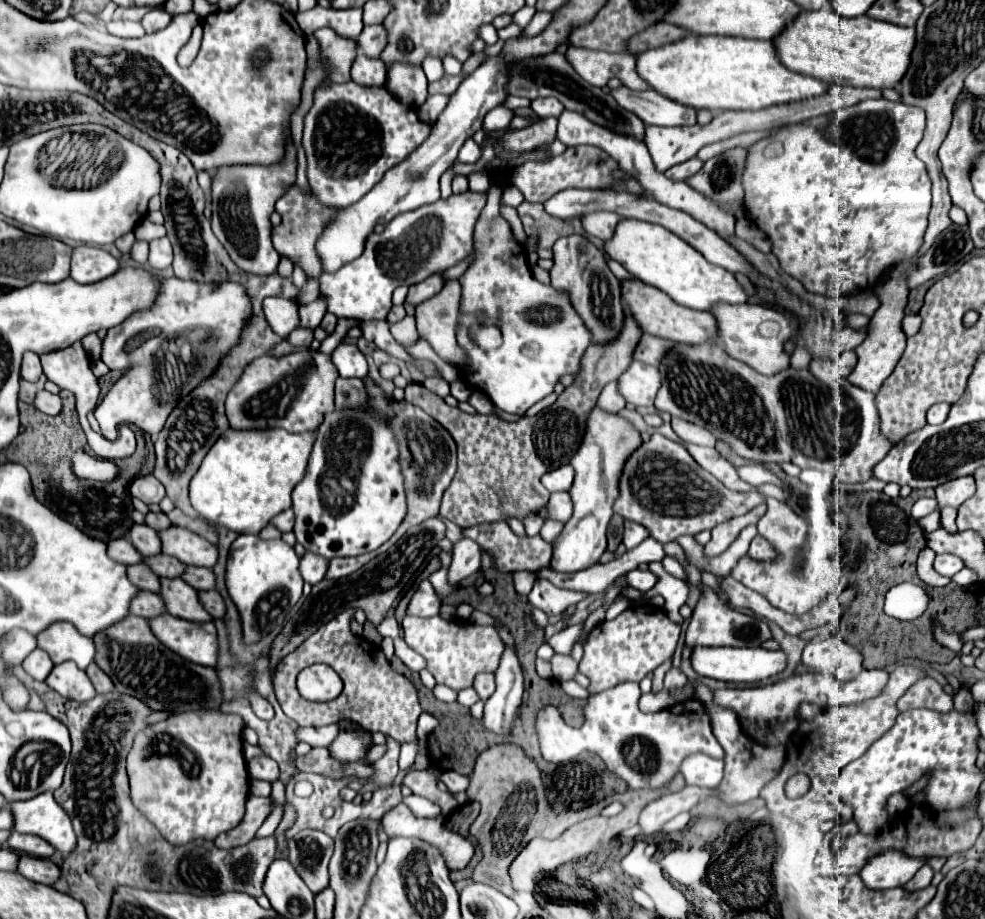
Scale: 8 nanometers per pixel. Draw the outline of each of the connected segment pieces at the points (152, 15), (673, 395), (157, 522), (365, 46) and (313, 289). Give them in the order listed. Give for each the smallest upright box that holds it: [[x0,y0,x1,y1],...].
[[142,8,172,34],[654,344,894,484],[146,512,172,532],[358,24,388,58],[298,280,320,304]]

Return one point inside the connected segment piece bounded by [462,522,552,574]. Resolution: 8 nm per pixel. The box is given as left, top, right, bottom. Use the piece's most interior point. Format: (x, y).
(510, 553)

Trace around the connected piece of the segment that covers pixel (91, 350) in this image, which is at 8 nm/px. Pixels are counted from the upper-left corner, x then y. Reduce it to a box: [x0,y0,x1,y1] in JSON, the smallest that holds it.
[82,334,102,360]

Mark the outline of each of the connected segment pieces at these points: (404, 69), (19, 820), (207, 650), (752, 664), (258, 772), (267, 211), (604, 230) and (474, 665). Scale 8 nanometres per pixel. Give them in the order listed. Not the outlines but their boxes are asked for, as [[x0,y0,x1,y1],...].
[[386,62,428,106],[12,792,78,856],[150,614,218,666],[692,648,788,682],[248,756,280,782],[212,144,296,276],[582,212,624,242],[404,616,504,692]]

